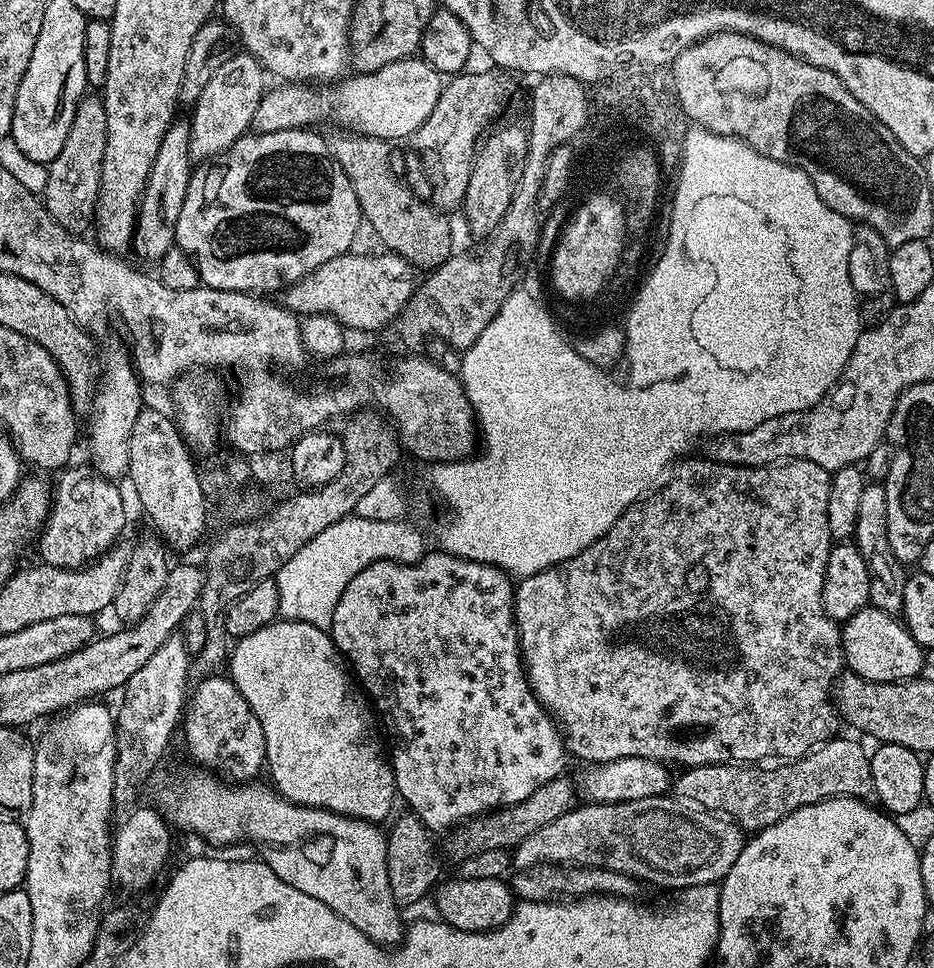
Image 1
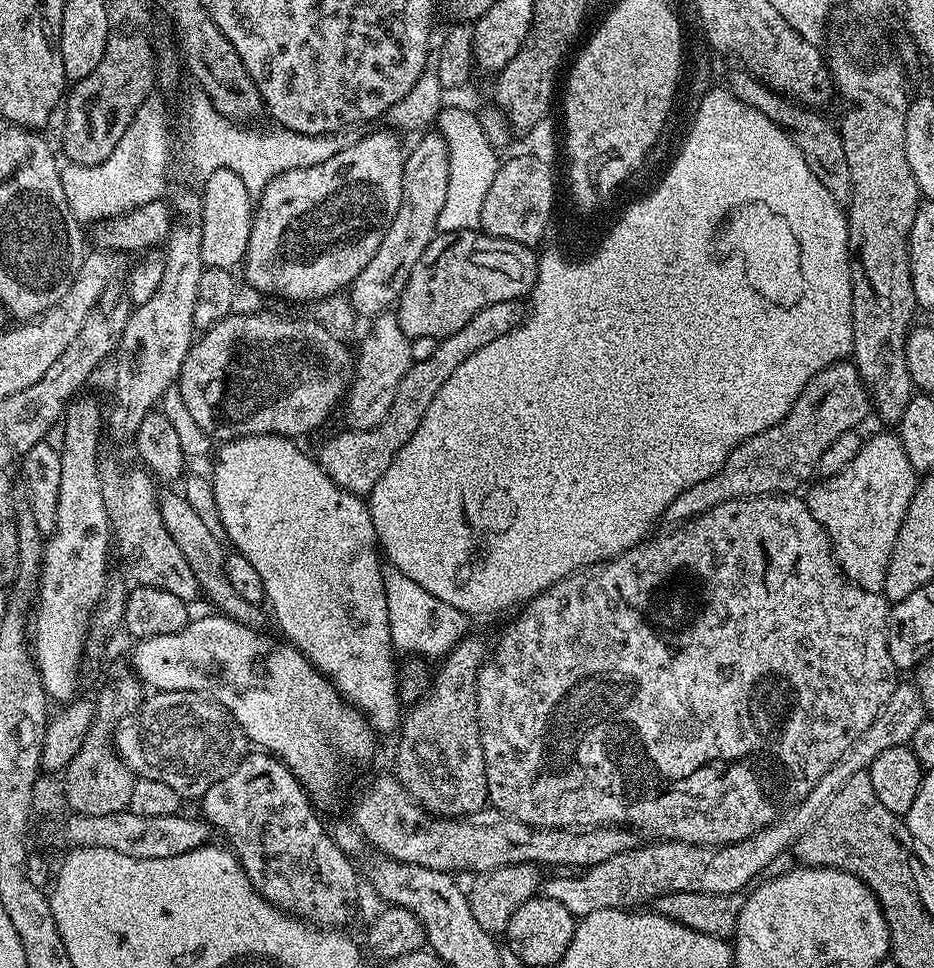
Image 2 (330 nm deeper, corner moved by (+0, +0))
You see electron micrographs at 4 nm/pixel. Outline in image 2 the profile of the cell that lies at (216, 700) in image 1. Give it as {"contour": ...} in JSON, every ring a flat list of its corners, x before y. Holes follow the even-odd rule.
{"contour":[[252,750,244,757,244,761,235,768,222,782,214,782,214,786,210,786,210,790,206,790,206,794,199,797,198,804,202,811,203,819,212,825,217,833,220,832,229,840,231,851,234,853,237,862,244,868,246,878,254,886,254,890,261,898,280,909,287,912,290,916,295,916,298,920,303,920,313,926,319,926,324,930,340,930,345,926,344,923,352,916,352,911,356,908,356,868,352,865,353,857,347,852,343,852,332,839,331,831,320,821,320,816,315,812,313,801,307,792,304,791,303,784,299,784,294,778,294,774,284,765,281,760,277,760,275,756,263,751]]}

